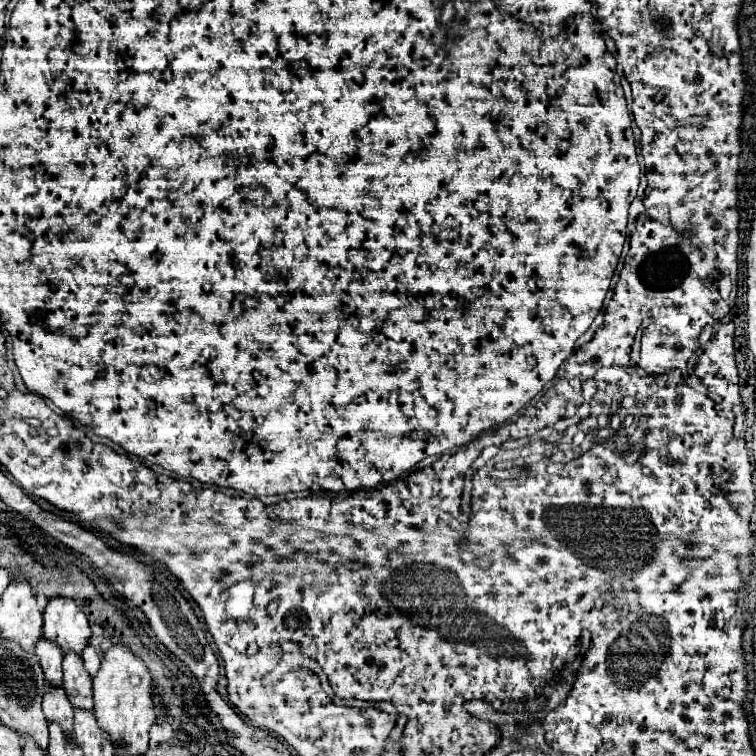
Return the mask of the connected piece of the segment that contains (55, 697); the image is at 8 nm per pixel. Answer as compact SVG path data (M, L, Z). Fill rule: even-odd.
M46 686L42 708L44 708L44 716L48 718L48 722L52 720L60 722L64 734L72 736L74 708L70 706L70 700L66 698L66 690L62 690L62 686Z

